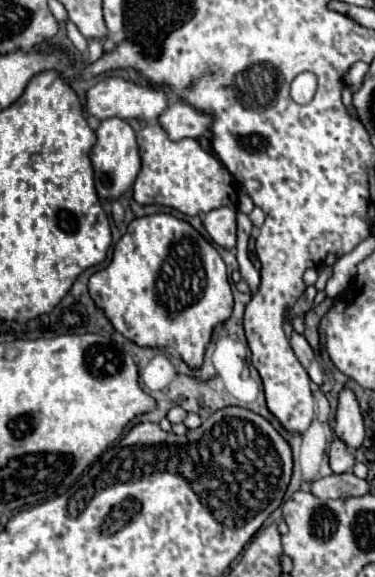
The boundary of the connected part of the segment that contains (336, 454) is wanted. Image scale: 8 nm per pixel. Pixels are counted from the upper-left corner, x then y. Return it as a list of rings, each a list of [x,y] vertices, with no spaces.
[[[335,438],[333,444],[331,444],[331,448],[329,448],[329,464],[331,464],[333,472],[337,472],[337,474],[349,472],[349,470],[353,470],[355,462],[357,462],[355,454],[345,446],[343,440]]]

